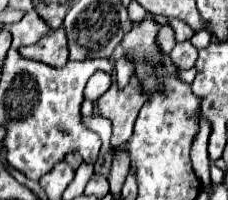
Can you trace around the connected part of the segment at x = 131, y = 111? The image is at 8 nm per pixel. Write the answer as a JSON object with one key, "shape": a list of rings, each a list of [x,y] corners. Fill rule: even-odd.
{"shape":[[[135,76],[123,90],[119,90],[117,84],[113,84],[97,100],[99,114],[107,116],[113,122],[113,138],[111,138],[113,148],[121,146],[131,138],[135,118],[143,104],[145,104],[145,94],[141,94],[141,84],[137,82]]]}

